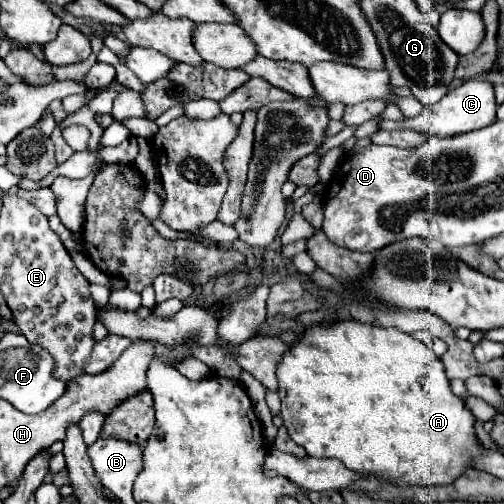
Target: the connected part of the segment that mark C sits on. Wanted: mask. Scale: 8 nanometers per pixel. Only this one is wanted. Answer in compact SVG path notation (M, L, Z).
M484 74L468 78L464 84L448 92L440 102L426 106L418 116L408 118L404 121L383 120L380 123L380 129L397 130L399 128L408 128L420 130L428 136L454 136L462 132L470 132L476 128L484 128L496 120L496 96L494 96L494 86L490 80L484 78Z

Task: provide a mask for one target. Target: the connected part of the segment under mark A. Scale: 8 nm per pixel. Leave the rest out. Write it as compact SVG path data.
M354 318L338 320L328 326L314 326L308 332L302 332L298 336L298 342L290 346L290 352L284 352L278 368L276 368L276 378L278 378L278 392L282 398L282 420L284 426L290 434L290 438L300 444L310 456L318 458L338 458L344 462L346 468L354 472L364 472L364 474L376 474L384 480L392 480L396 484L420 484L420 486L440 486L440 484L450 484L456 480L466 468L472 466L472 458L480 454L480 446L476 440L474 432L474 416L464 408L464 400L454 396L450 390L450 380L444 374L444 364L440 358L426 348L420 340L416 340L410 334L404 334L394 328L378 328L376 324L364 324Z

